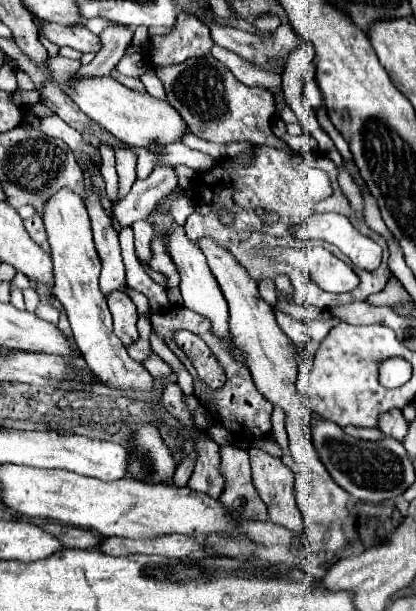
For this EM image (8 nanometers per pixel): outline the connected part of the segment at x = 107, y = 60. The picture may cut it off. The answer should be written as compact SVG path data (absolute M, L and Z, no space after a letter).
M110 24L100 34L100 40L102 40L100 52L88 66L82 66L78 72L84 72L84 76L108 76L110 70L118 64L118 60L128 50L132 36L134 36L134 30L120 24Z

